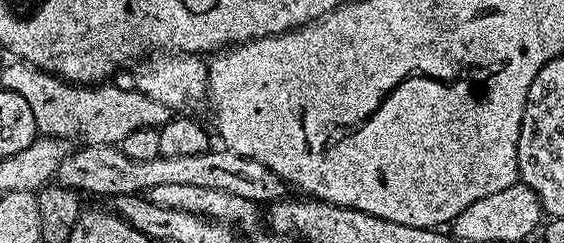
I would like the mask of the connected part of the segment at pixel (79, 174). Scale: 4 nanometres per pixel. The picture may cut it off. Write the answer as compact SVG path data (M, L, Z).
M83 144L75 155L67 155L56 174L57 184L75 189L80 195L95 193L109 199L116 195L145 194L156 187L177 183L179 187L204 187L208 191L224 191L240 199L255 203L277 203L287 196L288 186L271 169L254 159L241 157L225 147L215 148L204 155L184 155L181 159L157 157L147 161L133 161L118 145Z

